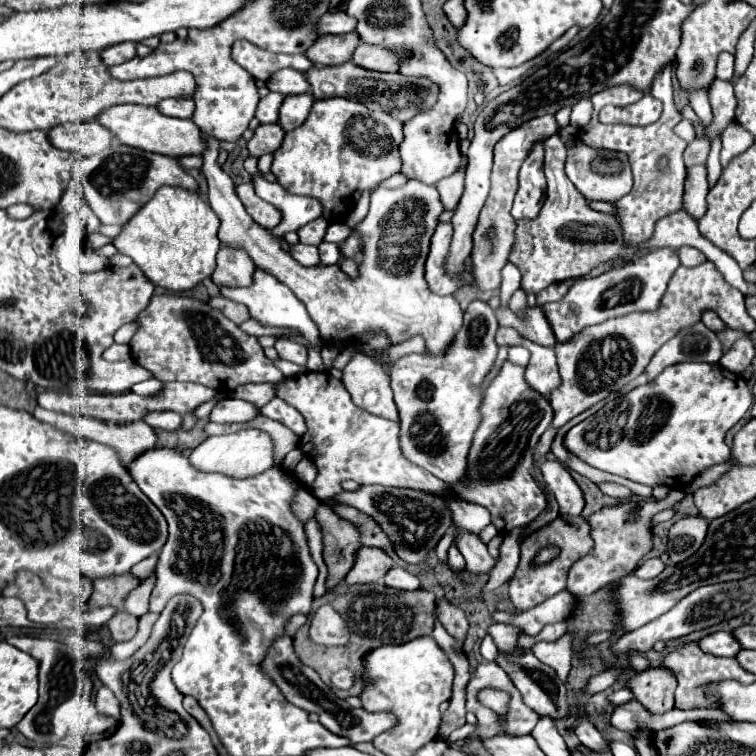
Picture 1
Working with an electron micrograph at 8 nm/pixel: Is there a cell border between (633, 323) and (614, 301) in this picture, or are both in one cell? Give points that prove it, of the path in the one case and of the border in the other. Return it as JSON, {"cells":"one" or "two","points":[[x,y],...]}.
{"cells":"two","points":[[572,340],[588,326],[598,325],[606,320],[631,313],[657,310],[658,306],[662,304],[662,299],[670,279],[680,265]]}

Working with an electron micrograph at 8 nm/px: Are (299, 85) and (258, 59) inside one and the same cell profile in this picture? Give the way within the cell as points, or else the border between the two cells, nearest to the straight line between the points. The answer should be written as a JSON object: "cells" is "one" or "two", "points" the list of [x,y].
{"cells":"two","points":[[266,82],[270,79],[270,76],[274,75],[274,72],[277,72],[282,68],[291,68],[294,70],[298,70],[298,72],[305,73]]}

